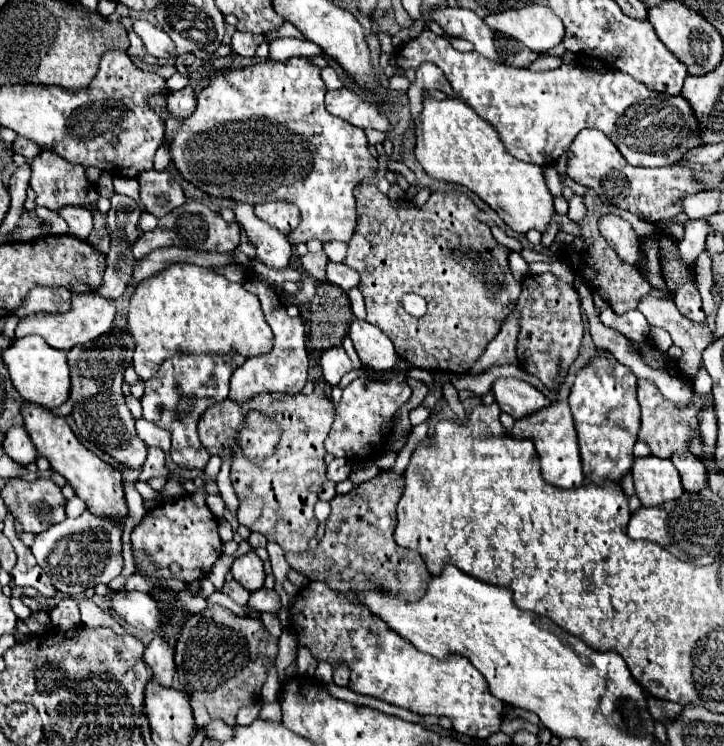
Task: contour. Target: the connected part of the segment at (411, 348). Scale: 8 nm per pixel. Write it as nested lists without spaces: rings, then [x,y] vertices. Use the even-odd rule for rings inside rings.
[[[361,182],[361,184],[355,186],[355,200],[357,200],[357,226],[355,226],[353,238],[349,240],[349,252],[347,252],[345,264],[349,264],[351,268],[357,268],[357,272],[361,272],[359,290],[361,290],[361,294],[363,294],[363,298],[365,298],[365,306],[367,306],[367,318],[365,318],[365,320],[369,320],[371,324],[377,324],[377,326],[393,340],[397,354],[399,354],[403,360],[407,360],[409,364],[413,364],[413,366],[417,366],[417,368],[423,368],[423,370],[429,370],[429,372],[437,372],[437,370],[439,370],[439,372],[467,374],[467,372],[473,368],[473,360],[477,360],[477,358],[485,352],[487,344],[497,336],[497,332],[499,332],[499,328],[501,328],[501,324],[503,324],[503,318],[511,312],[511,308],[513,308],[513,304],[517,302],[517,296],[519,296],[519,292],[521,292],[521,284],[511,276],[511,270],[509,270],[509,260],[507,260],[507,258],[509,258],[511,250],[505,248],[505,246],[501,246],[501,244],[493,238],[489,226],[485,226],[485,224],[477,218],[477,214],[479,214],[481,210],[473,204],[473,200],[471,200],[469,196],[465,196],[463,192],[457,192],[457,190],[453,190],[453,192],[449,192],[449,190],[431,192],[431,198],[427,200],[425,206],[415,206],[413,202],[405,202],[405,200],[401,200],[401,202],[391,202],[387,194],[381,194],[381,192],[377,190],[377,186],[369,184],[369,182]],[[409,292],[419,294],[419,296],[423,296],[423,298],[427,300],[427,308],[429,308],[429,310],[427,310],[427,314],[425,314],[423,318],[413,318],[411,314],[407,314],[407,312],[403,310],[401,298],[403,298],[403,294],[409,294]]]

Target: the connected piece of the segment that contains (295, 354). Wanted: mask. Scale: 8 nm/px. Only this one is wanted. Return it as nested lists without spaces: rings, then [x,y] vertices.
[[[249,278],[245,282],[245,288],[251,294],[255,294],[261,302],[265,320],[273,330],[273,348],[271,348],[271,352],[267,352],[263,356],[251,358],[251,368],[241,366],[233,372],[229,400],[243,404],[243,402],[249,402],[253,396],[265,394],[265,392],[299,394],[307,382],[307,368],[309,368],[309,358],[307,358],[307,350],[305,350],[305,324],[303,324],[303,320],[301,318],[289,318],[279,296],[261,280]]]

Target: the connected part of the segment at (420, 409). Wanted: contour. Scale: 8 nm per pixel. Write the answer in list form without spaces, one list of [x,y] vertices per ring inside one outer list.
[[[421,404],[410,412],[409,419],[411,420],[412,425],[415,427],[427,420],[430,416],[430,413],[431,410],[423,407]]]

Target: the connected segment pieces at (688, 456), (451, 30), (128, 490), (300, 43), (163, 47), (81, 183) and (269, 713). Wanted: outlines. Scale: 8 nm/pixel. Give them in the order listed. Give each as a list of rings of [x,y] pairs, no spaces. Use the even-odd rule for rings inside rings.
[[[689,450],[675,452],[671,456],[671,462],[679,470],[683,488],[687,492],[699,492],[699,490],[703,490],[707,486],[707,470],[705,470],[705,466],[701,464],[701,460],[695,454],[691,454]]]
[[[449,6],[435,8],[431,16],[449,36],[469,40],[479,54],[499,62],[499,56],[493,46],[493,30],[485,24],[481,16],[477,16],[471,10],[459,8],[459,6],[457,8],[449,8]]]
[[[125,482],[123,488],[125,488],[125,502],[127,502],[127,508],[129,508],[129,516],[133,516],[133,524],[139,526],[143,516],[147,514],[145,506],[143,506],[143,498],[137,492],[135,482]]]
[[[277,38],[269,44],[269,58],[273,62],[285,62],[295,56],[317,56],[321,54],[321,48],[309,40],[299,38]]]
[[[135,20],[133,32],[143,40],[145,52],[149,56],[155,56],[155,58],[173,58],[175,56],[173,40],[159,26],[155,26],[147,20]]]
[[[43,150],[33,162],[33,176],[31,176],[31,188],[37,192],[37,206],[59,210],[63,206],[89,206],[89,192],[93,190],[93,184],[85,178],[85,168],[81,164],[71,164],[57,156],[53,150]]]
[[[267,702],[267,704],[263,704],[259,716],[265,720],[277,720],[279,722],[281,720],[281,706],[277,702]]]

